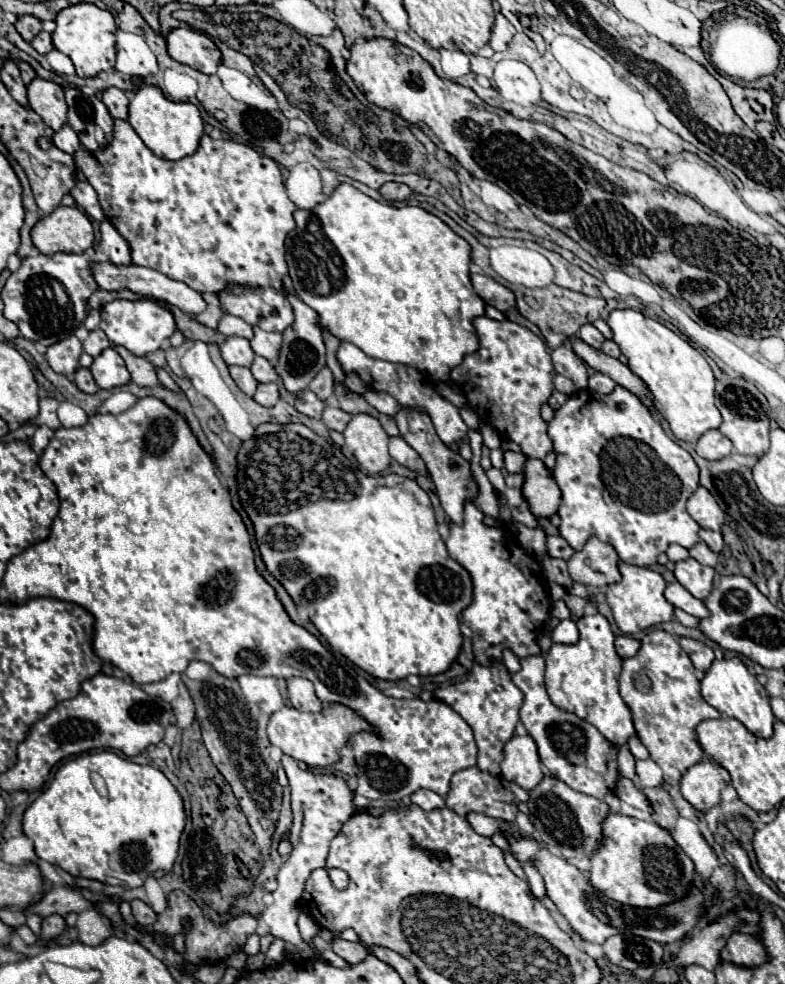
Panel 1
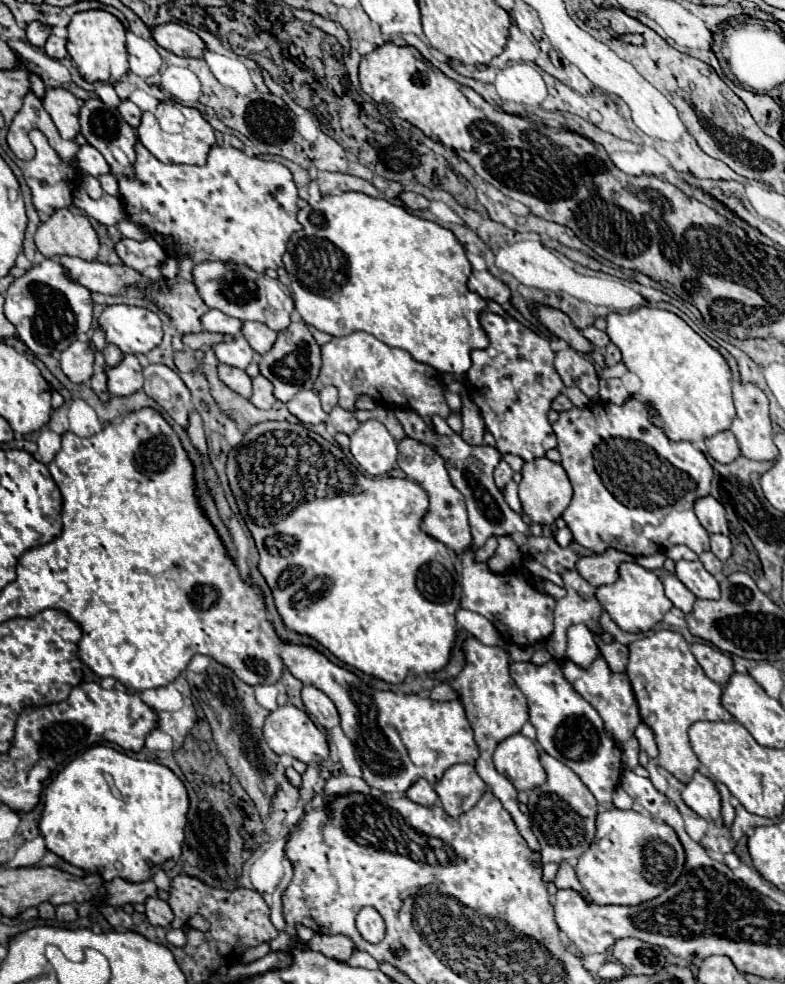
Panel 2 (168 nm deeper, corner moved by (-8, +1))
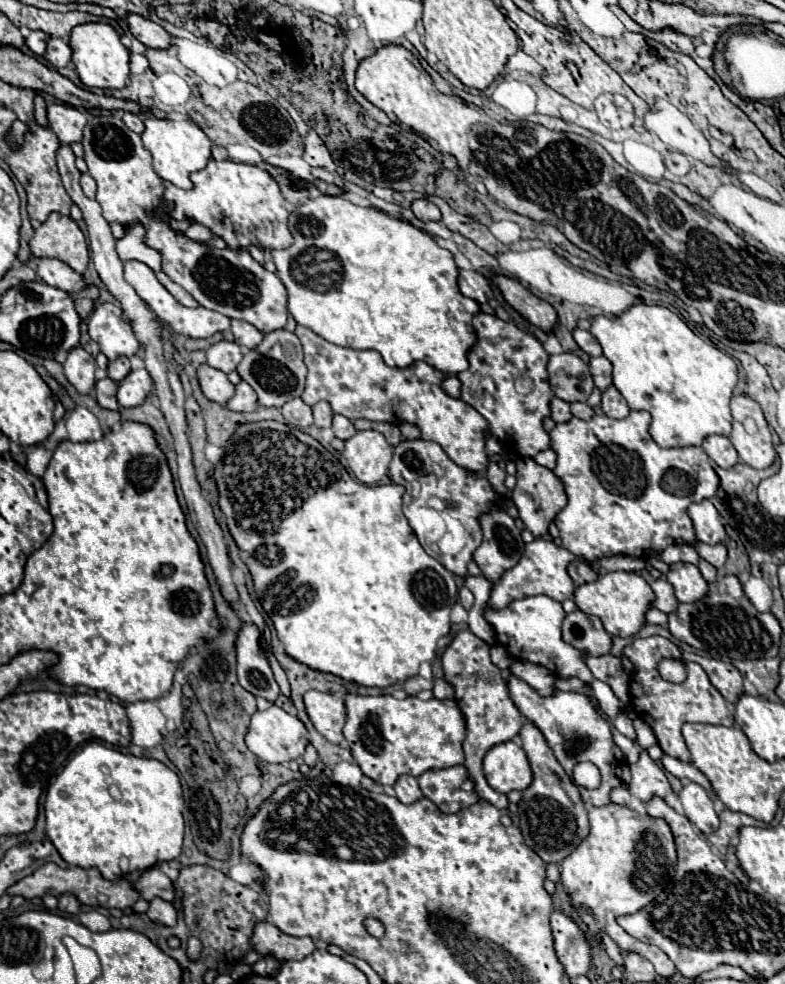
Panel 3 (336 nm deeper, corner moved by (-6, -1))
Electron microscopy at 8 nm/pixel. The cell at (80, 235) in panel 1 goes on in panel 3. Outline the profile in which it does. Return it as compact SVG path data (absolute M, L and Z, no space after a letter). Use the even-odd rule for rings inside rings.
M50 214L48 220L36 230L30 240L30 250L38 258L58 258L66 262L74 272L84 274L90 254L86 238L78 224L70 216Z

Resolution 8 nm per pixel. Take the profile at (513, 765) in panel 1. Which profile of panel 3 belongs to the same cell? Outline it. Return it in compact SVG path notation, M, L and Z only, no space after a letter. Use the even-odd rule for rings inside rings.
M502 742L486 752L484 776L496 792L526 790L530 786L530 762L518 744Z

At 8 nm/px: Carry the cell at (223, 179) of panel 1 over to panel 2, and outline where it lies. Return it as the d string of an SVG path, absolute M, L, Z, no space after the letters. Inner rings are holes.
M136 142L136 162L134 162L134 176L124 176L120 174L118 176L118 188L120 188L120 202L124 206L124 212L126 216L138 224L140 228L144 228L144 232L148 232L150 236L168 236L174 240L174 248L166 248L166 252L174 254L176 256L176 262L178 262L178 276L184 278L186 282L194 282L194 276L192 276L192 270L196 264L202 264L202 262L214 262L214 260L220 260L220 262L234 262L234 264L240 264L240 266L246 266L254 272L266 272L268 268L282 268L284 262L282 262L282 256L286 252L286 242L290 240L290 236L300 230L300 222L296 220L296 214L298 214L298 190L294 186L294 180L292 180L292 174L286 166L282 166L280 162L274 162L274 160L262 160L262 158L256 158L256 156L248 156L244 150L238 150L238 148L224 148L224 146L212 146L210 148L210 154L208 154L208 162L204 166L186 166L186 164L164 164L160 162L154 154L150 154L142 142Z

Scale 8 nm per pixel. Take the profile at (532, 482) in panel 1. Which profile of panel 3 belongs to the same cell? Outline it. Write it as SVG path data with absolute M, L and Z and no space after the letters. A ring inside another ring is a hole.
M520 458L516 466L518 466L518 472L516 472L518 484L512 490L512 502L516 504L524 526L536 538L540 538L548 532L548 524L554 520L554 516L566 506L566 494L562 492L562 484L558 484L558 478L554 476L554 472L536 464L532 458Z

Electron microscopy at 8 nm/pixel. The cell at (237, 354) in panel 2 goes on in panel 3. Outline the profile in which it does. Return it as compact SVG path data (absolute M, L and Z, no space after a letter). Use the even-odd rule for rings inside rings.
M222 340L222 342L218 342L206 350L206 360L212 368L228 374L228 372L236 370L238 362L242 360L242 352L240 352L240 346L236 342Z

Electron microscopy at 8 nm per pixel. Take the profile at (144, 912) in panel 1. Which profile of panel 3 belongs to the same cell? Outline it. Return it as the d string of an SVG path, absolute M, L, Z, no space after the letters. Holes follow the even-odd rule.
M154 898L150 902L150 908L148 908L146 914L148 914L148 918L152 922L158 922L162 926L174 926L176 920L178 920L178 912L176 912L174 904L172 902L166 902L162 898Z

